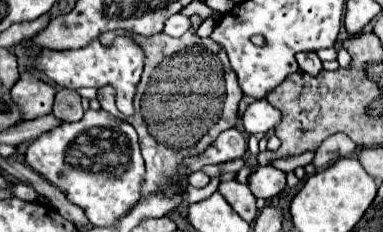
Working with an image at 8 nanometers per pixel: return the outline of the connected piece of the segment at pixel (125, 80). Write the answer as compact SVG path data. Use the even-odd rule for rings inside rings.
M117 38L115 44L109 48L101 46L101 42L95 40L89 46L79 48L79 50L61 50L61 52L41 50L37 56L37 68L43 70L47 78L61 88L77 90L85 86L93 86L93 88L101 88L105 84L115 86L118 96L116 105L119 111L125 116L132 116L135 112L133 98L137 82L141 79L143 72L144 59L143 50L135 42L131 42L129 38Z

